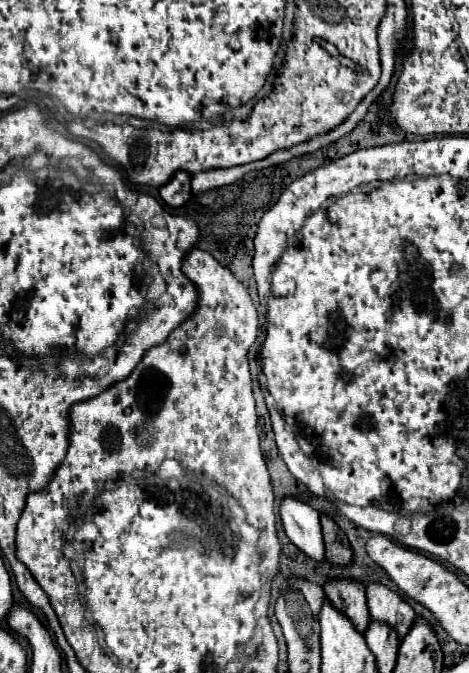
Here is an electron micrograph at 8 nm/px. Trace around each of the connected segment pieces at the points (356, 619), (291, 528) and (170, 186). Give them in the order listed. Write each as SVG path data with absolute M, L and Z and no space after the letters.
M329 581L325 585L329 603L343 613L359 633L365 633L371 617L365 603L365 587L355 581Z
M287 497L279 507L279 515L291 543L299 547L313 561L325 563L325 547L323 547L323 535L319 525L319 513L307 503Z
M179 173L175 175L175 179L171 179L171 183L167 183L167 187L159 189L159 195L169 207L173 209L183 207L191 197L189 185L191 185L191 177L187 173Z

